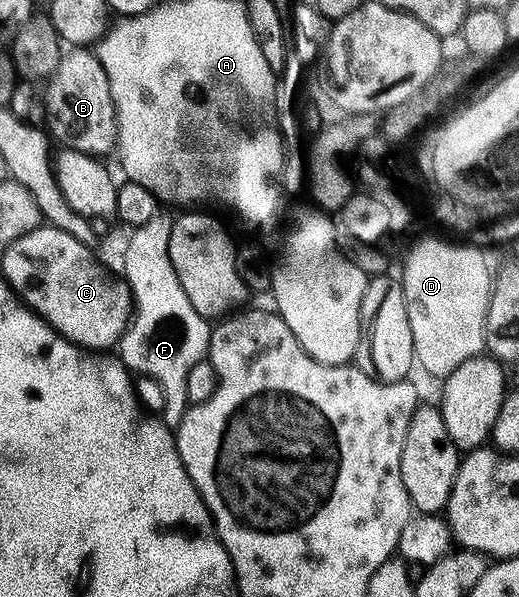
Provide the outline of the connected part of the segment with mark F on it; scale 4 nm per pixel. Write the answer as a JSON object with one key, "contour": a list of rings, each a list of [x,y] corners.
{"contour":[[[160,210],[153,218],[149,218],[149,222],[145,222],[145,226],[136,228],[130,233],[131,237],[123,248],[121,276],[131,288],[133,315],[131,323],[123,331],[123,337],[117,345],[118,359],[122,360],[132,373],[140,372],[141,375],[148,376],[151,379],[148,381],[153,382],[154,387],[161,390],[163,395],[161,419],[168,426],[178,425],[189,407],[185,394],[185,377],[189,374],[190,367],[207,356],[212,330],[208,317],[193,310],[193,302],[189,302],[185,289],[181,286],[181,278],[177,278],[177,270],[173,270],[173,262],[169,258],[169,234],[172,227],[173,221],[166,216],[166,211]]]}

